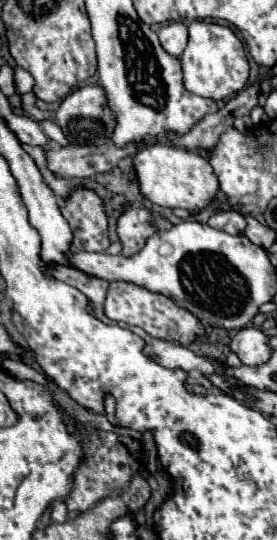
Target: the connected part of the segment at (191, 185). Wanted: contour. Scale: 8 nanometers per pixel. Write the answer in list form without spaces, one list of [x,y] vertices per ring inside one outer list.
[[[167,144],[145,146],[133,156],[131,168],[135,172],[139,192],[145,198],[149,198],[153,204],[163,206],[163,208],[203,210],[207,204],[213,202],[219,190],[211,164],[203,156],[185,148],[173,148]]]

